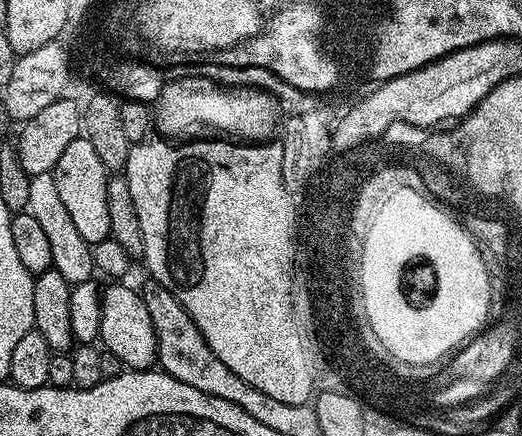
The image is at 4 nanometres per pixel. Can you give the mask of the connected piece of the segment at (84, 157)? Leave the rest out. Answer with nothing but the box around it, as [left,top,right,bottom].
[54,135,111,244]

